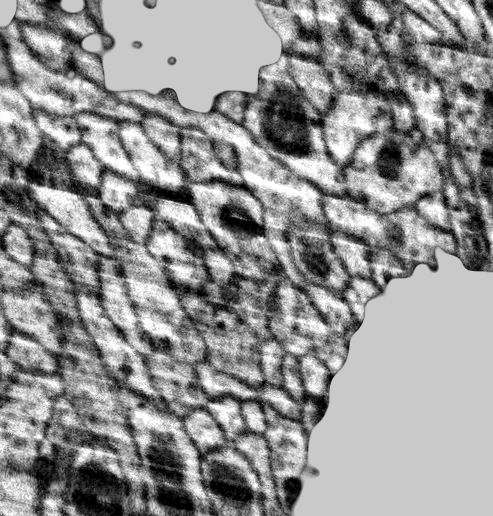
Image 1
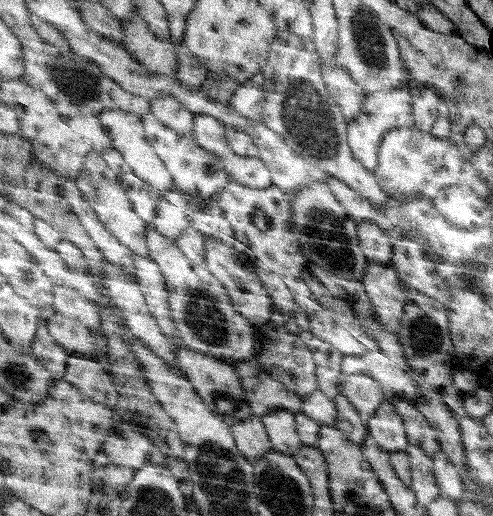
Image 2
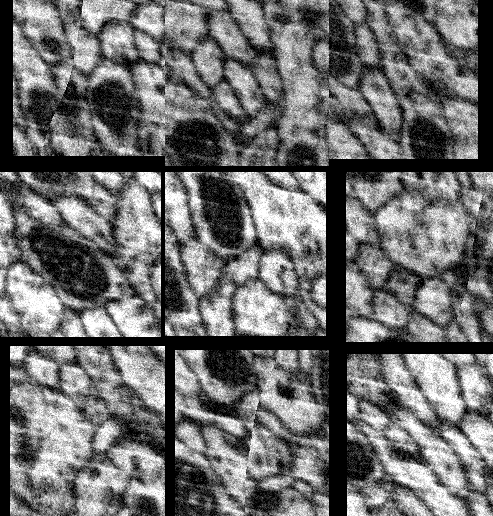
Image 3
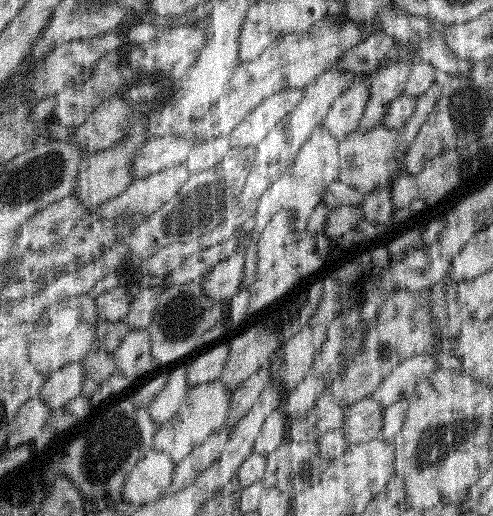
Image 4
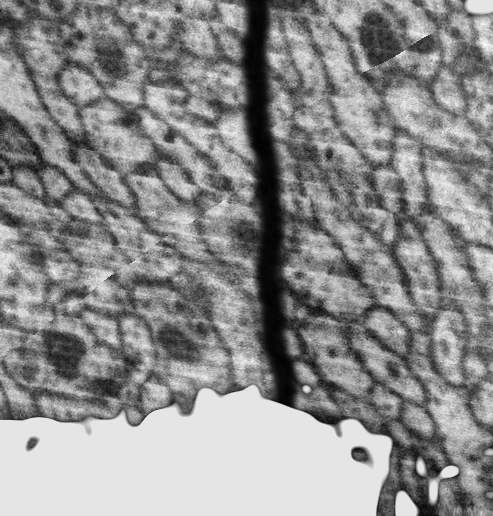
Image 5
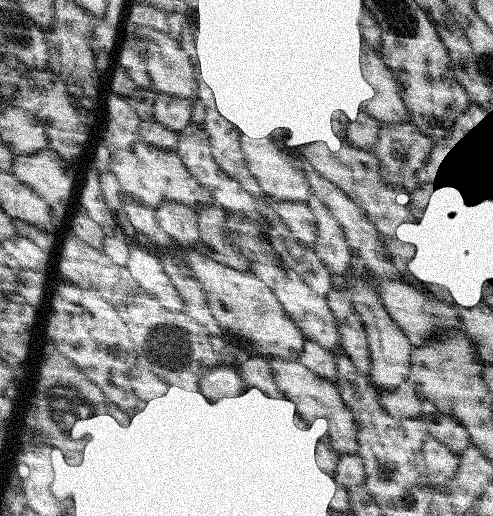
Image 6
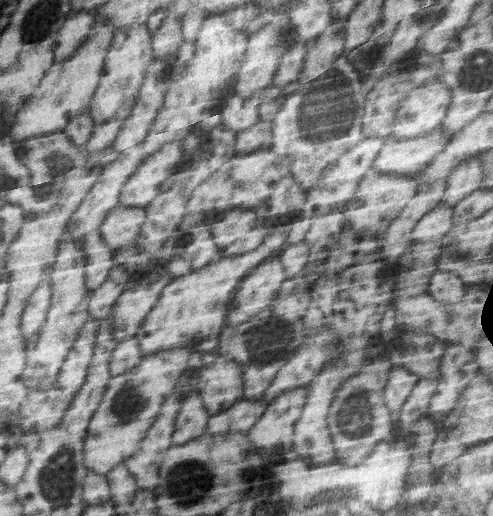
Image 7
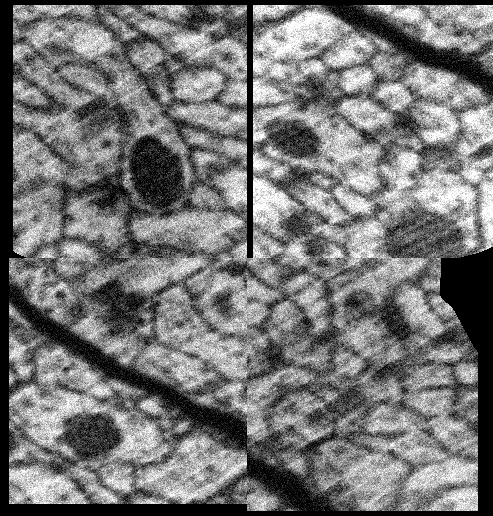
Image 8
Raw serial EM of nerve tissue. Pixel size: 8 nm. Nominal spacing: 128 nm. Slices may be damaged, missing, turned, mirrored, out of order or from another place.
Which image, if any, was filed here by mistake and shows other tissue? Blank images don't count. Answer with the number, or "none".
none

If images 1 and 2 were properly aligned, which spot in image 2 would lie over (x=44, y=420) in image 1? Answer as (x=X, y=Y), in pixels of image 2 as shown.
(x=99, y=438)

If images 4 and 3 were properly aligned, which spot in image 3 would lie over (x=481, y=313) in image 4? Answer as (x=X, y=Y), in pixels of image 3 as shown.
(x=129, y=491)

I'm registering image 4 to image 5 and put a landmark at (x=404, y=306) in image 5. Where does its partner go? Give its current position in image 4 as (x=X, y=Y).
(x=312, y=111)

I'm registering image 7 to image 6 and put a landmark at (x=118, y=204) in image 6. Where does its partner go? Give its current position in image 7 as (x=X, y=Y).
(x=293, y=204)

